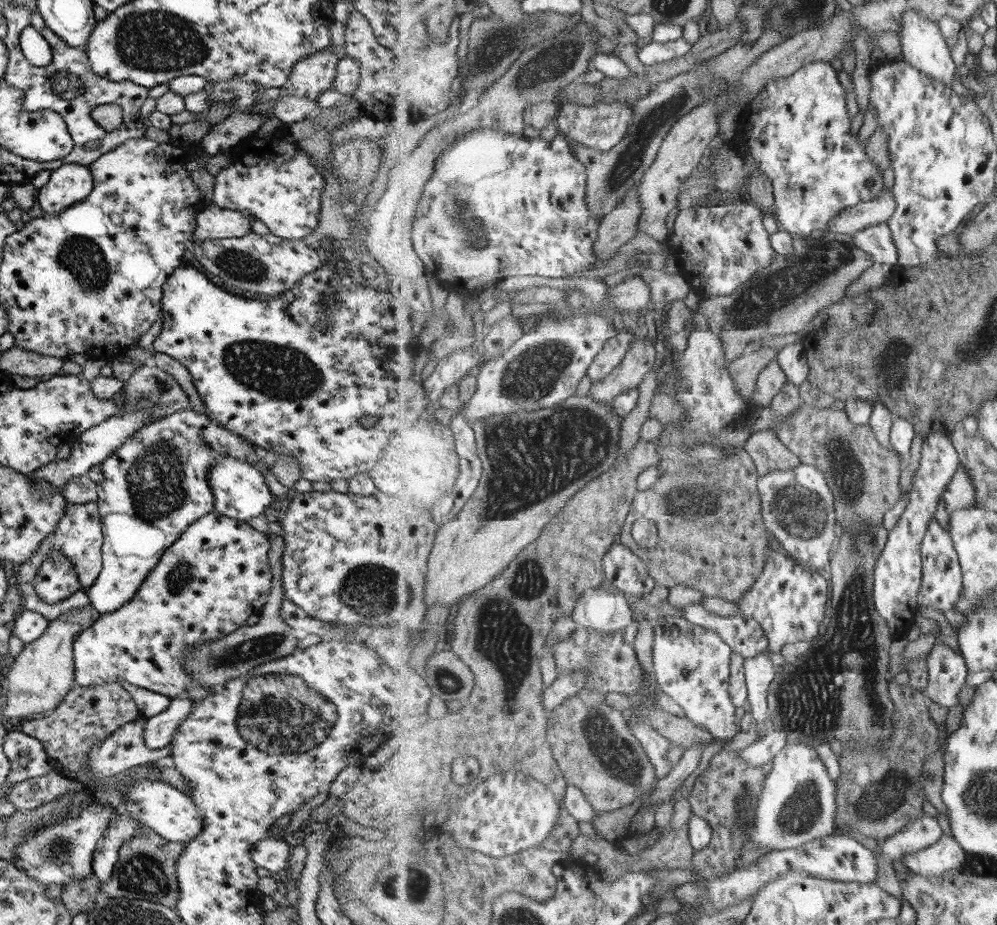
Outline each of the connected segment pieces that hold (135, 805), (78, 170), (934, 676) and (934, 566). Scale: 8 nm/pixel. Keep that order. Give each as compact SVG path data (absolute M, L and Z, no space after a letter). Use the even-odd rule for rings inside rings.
M143 778L133 783L128 795L124 797L122 808L129 812L133 820L143 827L153 830L161 838L173 843L189 843L201 833L201 814L197 812L189 795L179 792L161 779Z
M61 164L50 171L49 178L36 193L36 212L56 214L90 194L93 181L88 166Z
M938 640L928 652L930 681L926 694L943 708L955 710L959 705L959 692L964 690L970 670L962 653L953 651Z
M936 519L928 528L922 544L922 558L924 560L924 582L919 592L919 604L931 607L941 612L955 610L962 599L961 590L964 590L964 574L960 563L960 556L954 547L954 540L950 532L941 528Z

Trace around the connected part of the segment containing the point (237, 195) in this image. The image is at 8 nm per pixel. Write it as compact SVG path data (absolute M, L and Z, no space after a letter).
M284 124L276 132L255 137L260 129L240 144L219 152L229 155L230 163L214 176L211 204L248 212L260 220L269 233L282 239L301 239L317 228L324 180L298 142L289 139L289 126Z

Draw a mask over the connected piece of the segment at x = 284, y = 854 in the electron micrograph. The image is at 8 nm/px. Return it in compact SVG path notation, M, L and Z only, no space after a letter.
M267 837L253 844L248 853L256 868L264 868L270 874L276 874L281 870L288 874L291 869L288 863L290 850L291 846L283 840Z

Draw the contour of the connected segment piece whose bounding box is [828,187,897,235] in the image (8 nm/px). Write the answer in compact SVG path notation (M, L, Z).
M885 187L882 193L875 200L872 200L869 203L856 204L855 208L849 208L846 211L839 213L828 224L828 232L854 235L856 232L859 232L864 228L887 223L897 210L897 201L895 200L895 195L892 190L893 188Z

